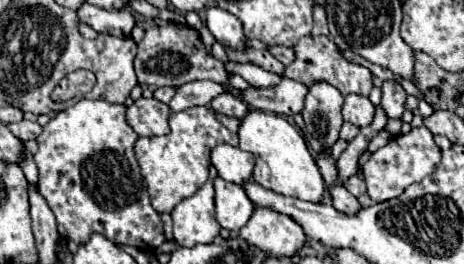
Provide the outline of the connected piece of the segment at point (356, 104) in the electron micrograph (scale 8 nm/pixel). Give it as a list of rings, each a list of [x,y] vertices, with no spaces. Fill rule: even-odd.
[[[348,95],[344,99],[344,105],[342,105],[342,115],[344,115],[344,121],[348,121],[356,127],[366,127],[372,123],[374,105],[370,103],[368,97]]]

